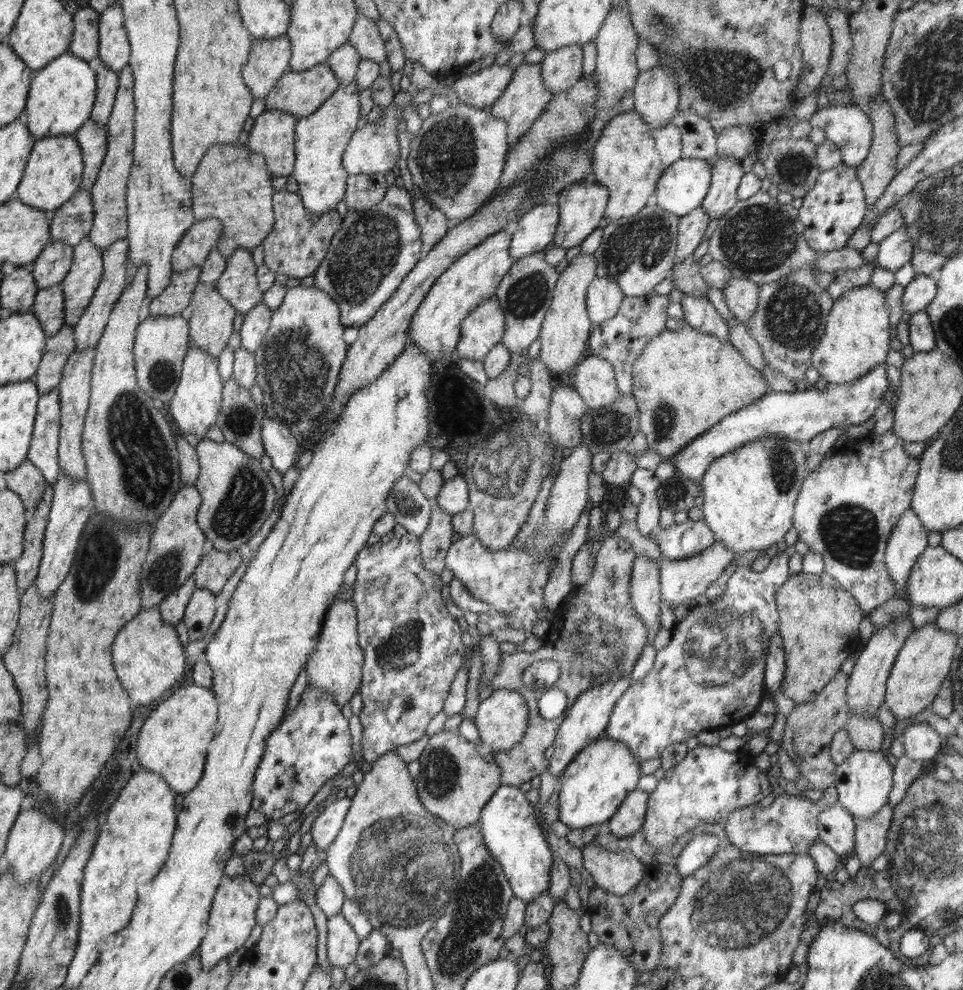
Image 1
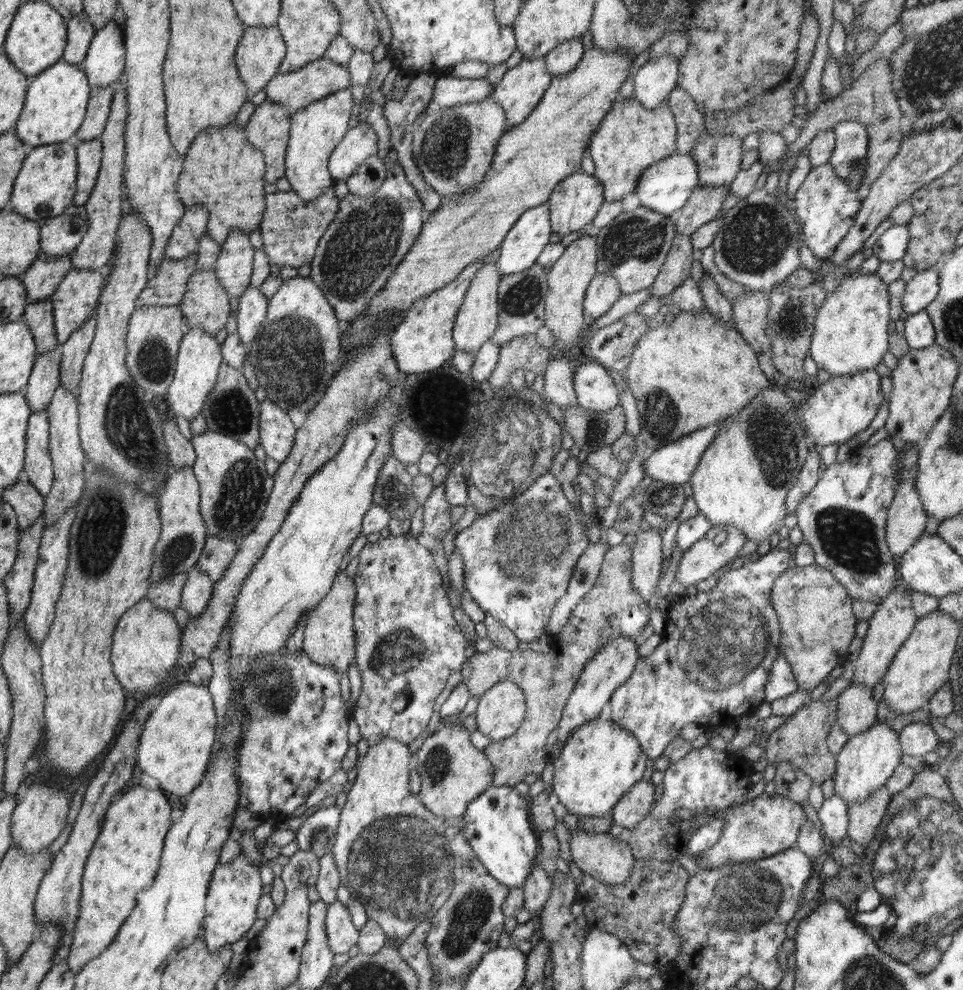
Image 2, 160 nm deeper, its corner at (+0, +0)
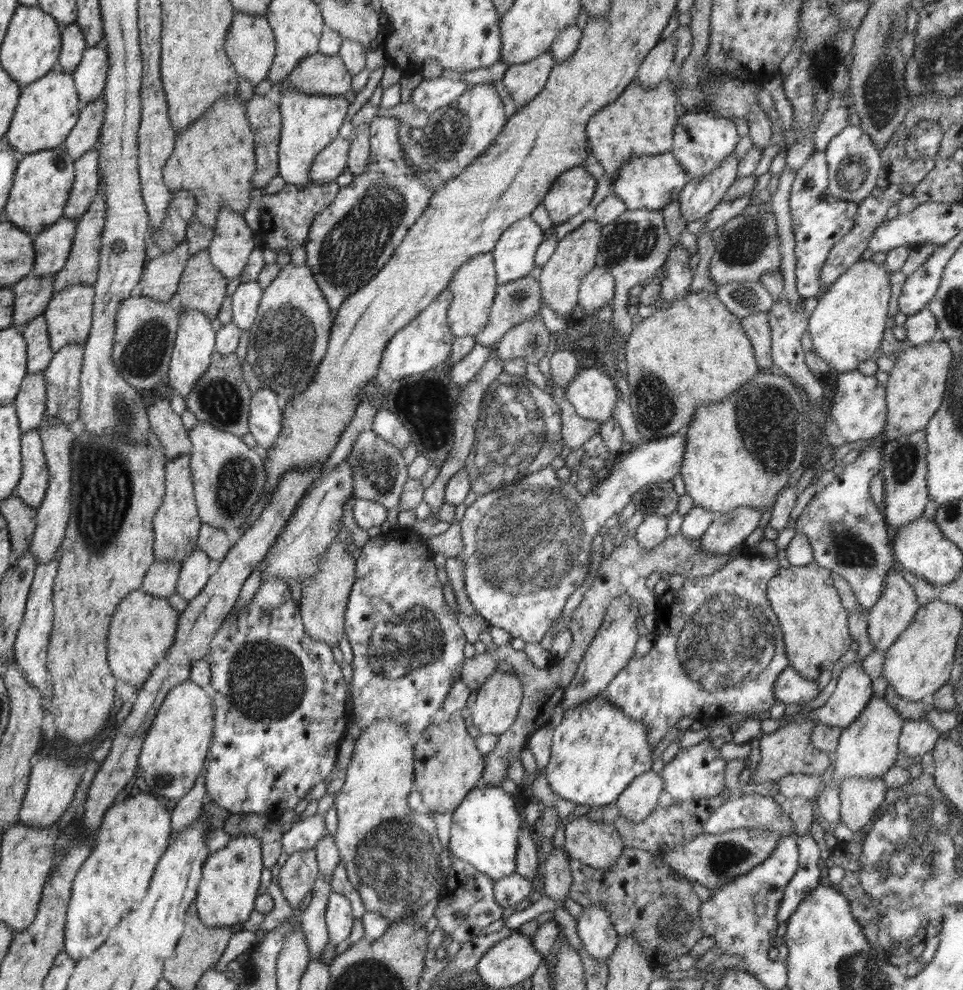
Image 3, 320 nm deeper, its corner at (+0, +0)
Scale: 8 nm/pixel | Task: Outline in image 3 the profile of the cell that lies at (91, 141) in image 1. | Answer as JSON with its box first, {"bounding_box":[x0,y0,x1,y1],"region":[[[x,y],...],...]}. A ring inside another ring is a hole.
{"bounding_box":[63,146,101,220],"region":[[[95,146],[75,160],[75,181],[69,192],[63,216],[77,220],[92,204],[95,194],[101,186],[98,157],[99,149],[98,146]]]}

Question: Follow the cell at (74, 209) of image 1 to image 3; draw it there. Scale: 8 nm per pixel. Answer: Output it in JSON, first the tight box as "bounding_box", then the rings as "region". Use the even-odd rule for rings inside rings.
{"bounding_box":[32,216,77,277],"region":[[[62,216],[39,233],[33,241],[35,262],[32,273],[34,275],[47,277],[65,267],[77,232],[76,228],[76,219]]]}

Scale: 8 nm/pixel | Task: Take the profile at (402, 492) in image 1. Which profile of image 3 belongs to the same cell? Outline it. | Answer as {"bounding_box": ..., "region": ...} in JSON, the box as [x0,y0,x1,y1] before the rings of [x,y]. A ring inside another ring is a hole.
{"bounding_box":[348,430,410,510],"region":[[[365,430],[356,436],[348,454],[350,469],[354,472],[354,499],[364,499],[382,504],[386,510],[401,510],[400,500],[404,484],[410,479],[407,464],[400,449],[380,438],[373,430]]]}

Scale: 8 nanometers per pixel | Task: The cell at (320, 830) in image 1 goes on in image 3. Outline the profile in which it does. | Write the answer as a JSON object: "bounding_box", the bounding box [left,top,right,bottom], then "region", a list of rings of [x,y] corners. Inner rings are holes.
{"bounding_box":[281,813,329,855],"region":[[[316,813],[313,816],[306,817],[283,833],[281,837],[282,850],[290,855],[294,851],[313,850],[320,837],[329,834],[324,824],[324,815]]]}

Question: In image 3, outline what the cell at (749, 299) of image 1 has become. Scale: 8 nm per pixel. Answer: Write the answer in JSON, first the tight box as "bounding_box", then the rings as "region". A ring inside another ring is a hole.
{"bounding_box":[741,312,774,370],"region":[[[755,312],[742,318],[741,325],[752,343],[757,365],[761,369],[770,370],[774,368],[774,364],[771,355],[771,330],[768,315],[768,312]]]}

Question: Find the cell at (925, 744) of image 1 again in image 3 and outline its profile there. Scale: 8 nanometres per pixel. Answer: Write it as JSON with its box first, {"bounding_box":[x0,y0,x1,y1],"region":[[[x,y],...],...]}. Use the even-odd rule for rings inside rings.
{"bounding_box":[898,719,938,756],"region":[[[905,719],[899,736],[898,749],[902,756],[924,755],[938,742],[938,732],[928,721]]]}

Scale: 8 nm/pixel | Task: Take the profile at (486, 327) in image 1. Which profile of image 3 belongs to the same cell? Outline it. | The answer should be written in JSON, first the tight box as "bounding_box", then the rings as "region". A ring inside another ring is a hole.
{"bounding_box":[447,253,499,338],"region":[[[491,253],[480,254],[476,258],[470,258],[470,262],[464,262],[449,280],[447,289],[452,293],[452,302],[447,310],[447,319],[455,337],[473,336],[475,338],[475,334],[478,334],[487,323],[499,285],[495,267]]]}

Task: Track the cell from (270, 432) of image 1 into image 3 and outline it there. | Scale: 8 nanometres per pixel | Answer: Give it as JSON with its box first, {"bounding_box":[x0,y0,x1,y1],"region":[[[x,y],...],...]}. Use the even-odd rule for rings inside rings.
{"bounding_box":[249,387,282,450],"region":[[[261,387],[251,393],[249,432],[258,444],[268,450],[281,433],[282,408],[276,403],[278,395],[273,390]]]}

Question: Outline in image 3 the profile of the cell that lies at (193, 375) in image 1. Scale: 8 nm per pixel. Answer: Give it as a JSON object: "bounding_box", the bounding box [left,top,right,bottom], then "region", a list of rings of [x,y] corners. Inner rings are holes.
{"bounding_box":[167,310,216,398],"region":[[[180,310],[177,337],[171,354],[171,361],[167,372],[170,386],[182,398],[189,397],[198,378],[208,370],[211,356],[215,350],[216,331],[212,329],[209,318],[199,310]]]}

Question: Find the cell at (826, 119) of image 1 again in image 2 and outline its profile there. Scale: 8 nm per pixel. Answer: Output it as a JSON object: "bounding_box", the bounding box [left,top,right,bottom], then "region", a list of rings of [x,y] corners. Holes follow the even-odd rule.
{"bounding_box":[829,121,868,191],"region":[[[841,121],[832,130],[835,147],[829,163],[852,190],[861,191],[861,182],[867,169],[868,132],[855,121]]]}

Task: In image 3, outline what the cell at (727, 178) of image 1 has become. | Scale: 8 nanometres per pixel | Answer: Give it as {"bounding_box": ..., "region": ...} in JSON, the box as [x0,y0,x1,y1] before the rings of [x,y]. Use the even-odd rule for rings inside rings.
{"bounding_box":[671,110,739,179],"region":[[[706,110],[690,111],[682,114],[682,118],[677,118],[671,153],[687,174],[695,179],[717,169],[717,166],[720,166],[726,157],[734,153],[739,138],[735,124],[730,120],[710,114]]]}

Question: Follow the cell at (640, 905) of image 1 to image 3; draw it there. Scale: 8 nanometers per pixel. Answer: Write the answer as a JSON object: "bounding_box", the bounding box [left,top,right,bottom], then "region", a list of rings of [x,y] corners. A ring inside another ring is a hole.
{"bounding_box":[569,847,703,966],"region":[[[625,847],[622,854],[609,868],[595,869],[575,858],[569,860],[569,867],[573,878],[569,897],[583,907],[600,905],[606,909],[611,923],[615,925],[619,938],[628,938],[628,936],[636,938],[651,966],[665,966],[670,960],[676,960],[689,953],[692,947],[702,939],[703,932],[699,917],[702,902],[692,889],[693,884],[685,878],[677,876],[667,864],[661,862],[659,855],[656,856],[648,851]]]}

